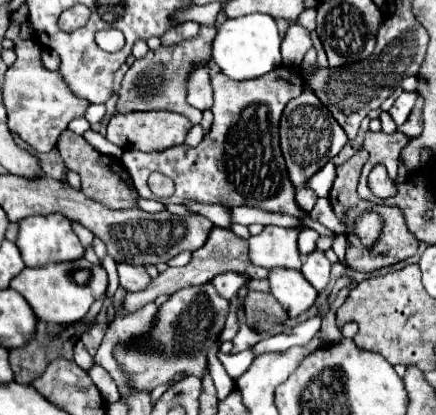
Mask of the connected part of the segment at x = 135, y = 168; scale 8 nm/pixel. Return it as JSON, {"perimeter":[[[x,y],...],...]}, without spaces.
{"perimeter":[[[280,65],[270,75],[262,75],[262,79],[250,79],[250,81],[232,81],[222,73],[216,73],[212,77],[212,87],[214,87],[214,123],[210,133],[204,137],[204,141],[194,147],[186,149],[184,145],[172,147],[160,153],[142,153],[142,151],[124,151],[122,155],[122,165],[130,173],[136,191],[144,199],[156,199],[156,195],[148,187],[148,177],[150,173],[158,171],[174,181],[174,195],[168,197],[164,203],[182,203],[186,199],[190,201],[200,201],[200,203],[218,203],[226,207],[256,207],[264,211],[280,211],[280,213],[290,213],[296,217],[306,215],[296,203],[294,203],[294,187],[288,179],[284,157],[280,153],[280,143],[278,143],[278,121],[280,115],[286,107],[286,103],[296,97],[304,89],[304,75],[298,65]]]}

